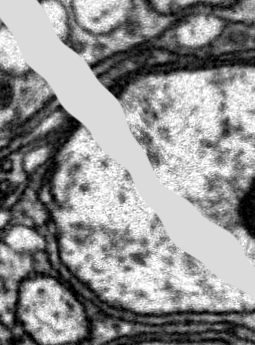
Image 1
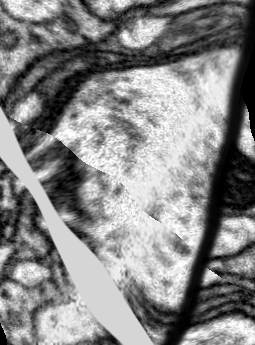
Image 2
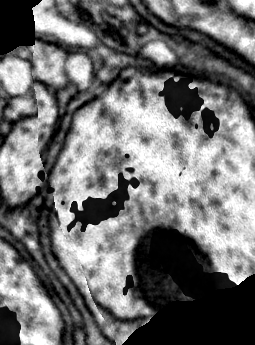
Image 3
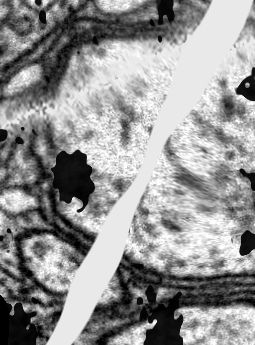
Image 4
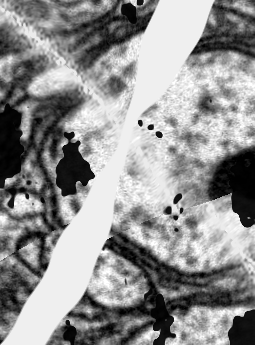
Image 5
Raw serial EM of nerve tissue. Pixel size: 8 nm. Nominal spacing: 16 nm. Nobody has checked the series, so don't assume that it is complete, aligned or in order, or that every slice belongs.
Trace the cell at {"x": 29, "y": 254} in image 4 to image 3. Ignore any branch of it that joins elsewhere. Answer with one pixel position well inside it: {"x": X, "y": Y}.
{"x": 30, "y": 152}

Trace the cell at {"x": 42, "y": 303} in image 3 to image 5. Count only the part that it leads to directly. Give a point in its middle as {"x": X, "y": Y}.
{"x": 200, "y": 340}

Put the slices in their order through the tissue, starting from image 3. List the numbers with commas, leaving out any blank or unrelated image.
3, 1, 2, 4, 5

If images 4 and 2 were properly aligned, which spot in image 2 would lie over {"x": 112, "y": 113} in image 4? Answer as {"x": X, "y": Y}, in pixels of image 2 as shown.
{"x": 116, "y": 140}

